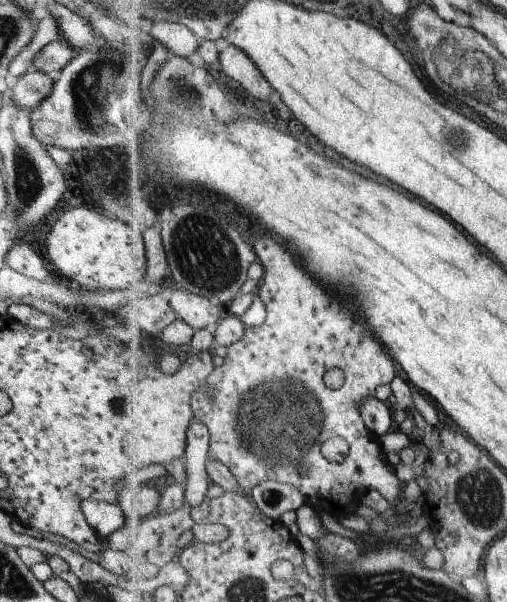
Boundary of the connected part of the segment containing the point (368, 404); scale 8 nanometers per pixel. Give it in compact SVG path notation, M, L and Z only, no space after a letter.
M375 395L365 397L358 409L367 428L379 438L396 427L391 405L387 401L379 400Z

